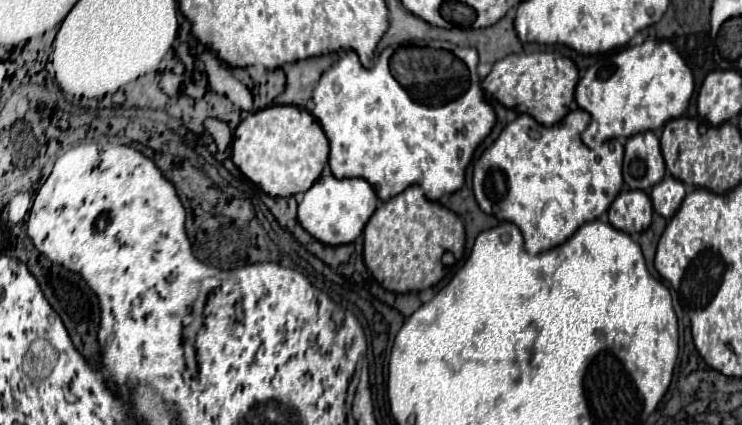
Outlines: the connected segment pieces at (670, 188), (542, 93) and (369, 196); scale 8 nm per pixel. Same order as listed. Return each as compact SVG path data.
M666 174L662 178L662 182L658 182L652 190L650 190L650 198L652 198L652 206L654 212L658 212L664 218L670 218L676 214L680 202L684 200L686 188L680 180L672 178L670 174Z
M550 52L510 54L498 60L492 72L482 80L482 90L496 98L502 106L528 114L542 126L552 126L568 114L568 106L574 100L574 88L578 82L578 68L570 58Z
M326 172L312 184L312 188L302 194L298 204L298 222L322 244L350 244L364 230L368 218L376 210L376 200L378 198L374 194L374 188L364 182L364 178L338 180Z

